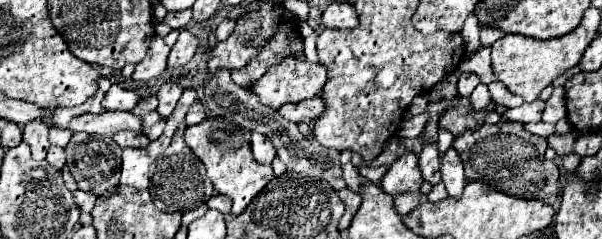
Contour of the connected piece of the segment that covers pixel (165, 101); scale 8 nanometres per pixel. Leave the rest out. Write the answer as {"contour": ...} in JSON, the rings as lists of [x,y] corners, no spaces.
{"contour":[[[173,80],[161,84],[161,88],[157,90],[157,100],[159,100],[157,112],[163,114],[163,118],[169,118],[169,114],[173,112],[177,100],[181,98],[181,92],[183,92],[183,88]]]}

